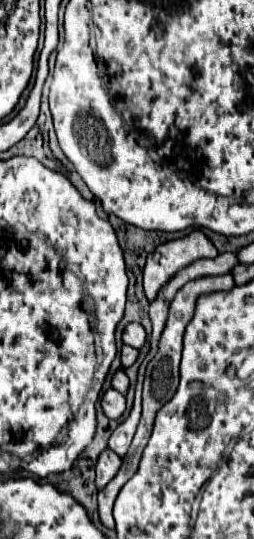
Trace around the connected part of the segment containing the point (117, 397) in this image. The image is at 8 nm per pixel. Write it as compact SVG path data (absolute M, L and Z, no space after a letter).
M108 389L104 393L100 405L102 405L102 411L104 411L104 415L108 419L118 419L124 413L124 409L126 409L126 399L124 399L122 393L118 393L114 389Z

